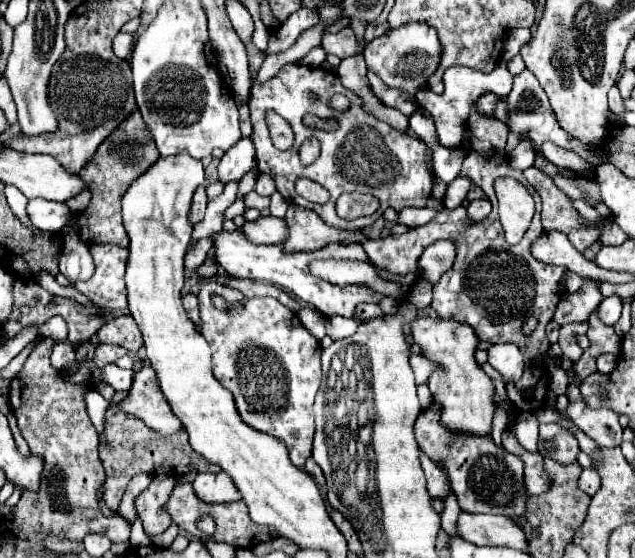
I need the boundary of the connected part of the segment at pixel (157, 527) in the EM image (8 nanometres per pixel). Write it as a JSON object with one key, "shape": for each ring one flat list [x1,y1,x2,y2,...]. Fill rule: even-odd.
{"shape":[[157,475,153,477,151,485,135,499,137,517,141,519,145,533,151,537,161,535,167,529,167,525,171,525,171,517,167,517,165,503,173,485,175,485,173,477]]}

